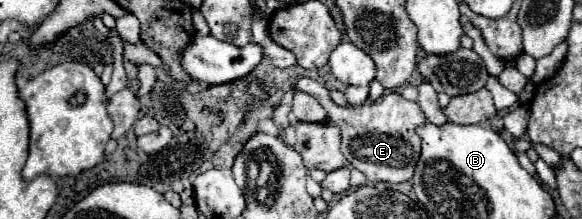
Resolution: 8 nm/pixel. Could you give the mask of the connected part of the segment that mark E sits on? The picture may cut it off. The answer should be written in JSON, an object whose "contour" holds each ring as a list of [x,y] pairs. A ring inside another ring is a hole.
{"contour":[[[301,78],[301,80],[297,80],[295,88],[289,90],[283,96],[281,106],[275,108],[273,120],[275,120],[277,128],[281,126],[281,120],[289,118],[291,100],[293,100],[293,94],[297,90],[313,96],[327,110],[329,120],[333,124],[337,124],[339,130],[341,130],[341,140],[343,140],[341,150],[343,150],[343,154],[347,156],[351,166],[365,172],[367,180],[371,180],[371,182],[377,182],[377,180],[407,182],[407,180],[413,178],[413,170],[415,170],[415,164],[419,160],[419,148],[421,148],[419,136],[415,134],[415,128],[419,124],[425,124],[423,110],[419,108],[417,102],[405,100],[399,92],[387,92],[377,102],[363,104],[363,106],[345,106],[345,108],[341,108],[341,106],[335,106],[331,102],[329,90],[323,84],[319,84],[311,78]]]}

